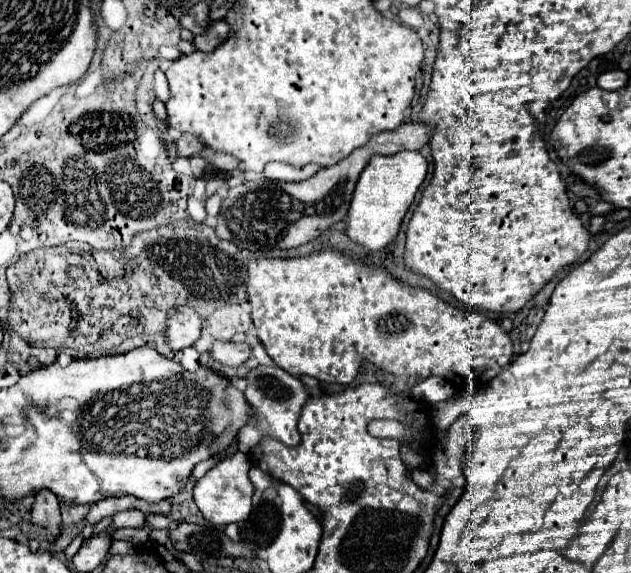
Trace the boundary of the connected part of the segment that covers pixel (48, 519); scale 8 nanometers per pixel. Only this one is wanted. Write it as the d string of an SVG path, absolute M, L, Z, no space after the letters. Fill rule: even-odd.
M49 489L37 491L35 503L31 507L31 521L37 525L43 525L47 529L49 541L53 541L59 535L59 525L61 525L59 501Z

